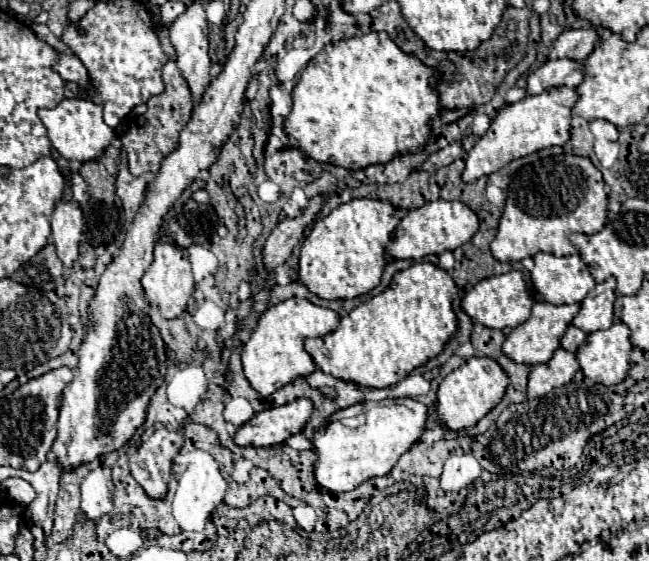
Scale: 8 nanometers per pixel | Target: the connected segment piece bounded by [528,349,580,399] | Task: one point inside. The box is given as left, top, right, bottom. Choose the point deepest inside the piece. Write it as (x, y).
(560, 369)

